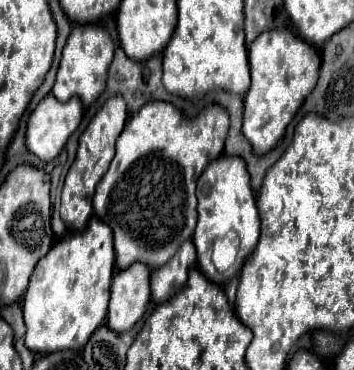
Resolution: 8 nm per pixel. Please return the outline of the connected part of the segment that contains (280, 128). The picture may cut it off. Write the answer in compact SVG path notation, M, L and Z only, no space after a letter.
M274 29L262 33L250 47L248 47L248 61L252 71L252 85L244 99L244 125L242 135L248 139L256 155L268 153L284 135L288 123L304 103L306 95L314 89L314 83L318 81L318 69L320 69L320 57L312 45L308 45L304 39L298 39L298 35L292 29Z

